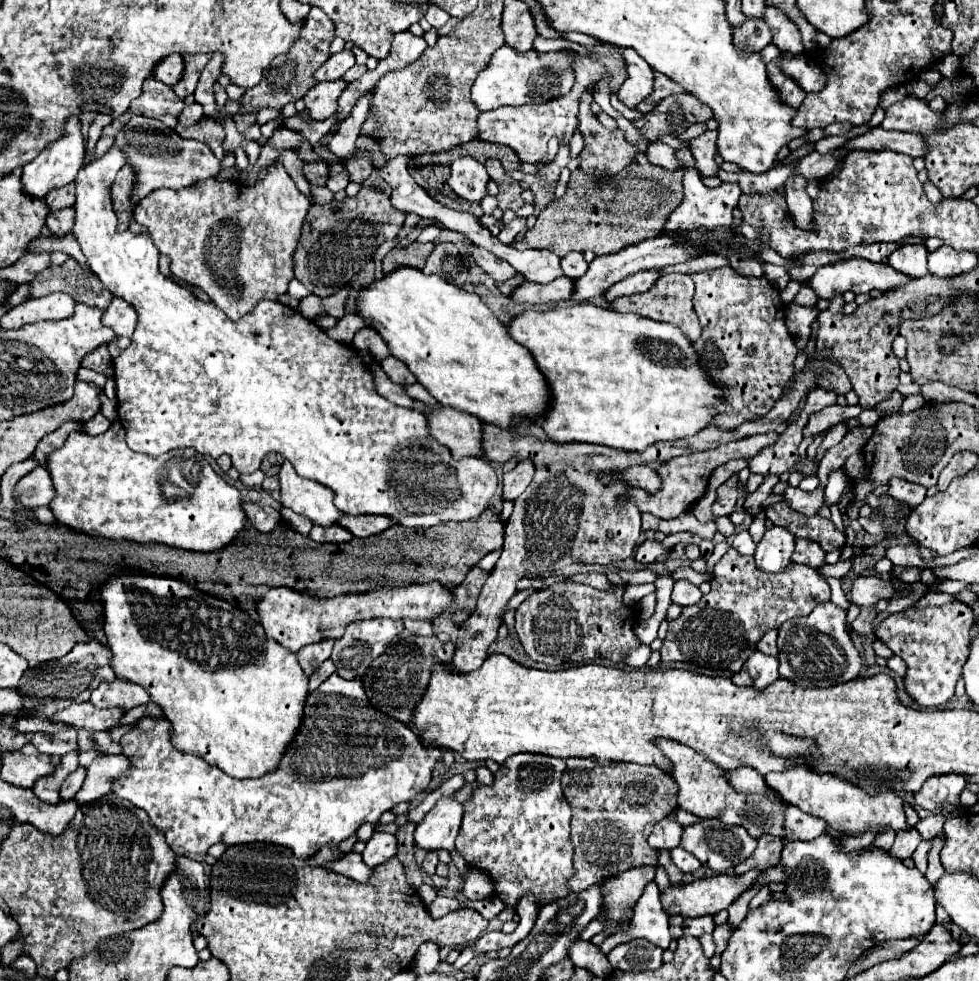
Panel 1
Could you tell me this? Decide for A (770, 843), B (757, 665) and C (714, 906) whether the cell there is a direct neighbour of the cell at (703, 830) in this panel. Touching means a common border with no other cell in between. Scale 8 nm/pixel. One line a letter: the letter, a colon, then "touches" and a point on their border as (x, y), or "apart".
A: touches (746, 858)
B: apart
C: touches (720, 873)

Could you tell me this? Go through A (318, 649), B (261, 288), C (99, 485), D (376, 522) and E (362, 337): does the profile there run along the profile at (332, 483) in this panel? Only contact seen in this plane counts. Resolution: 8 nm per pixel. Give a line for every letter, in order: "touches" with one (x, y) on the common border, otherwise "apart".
A: apart
B: touches (244, 314)
C: touches (151, 455)
D: touches (371, 514)
E: touches (355, 349)

